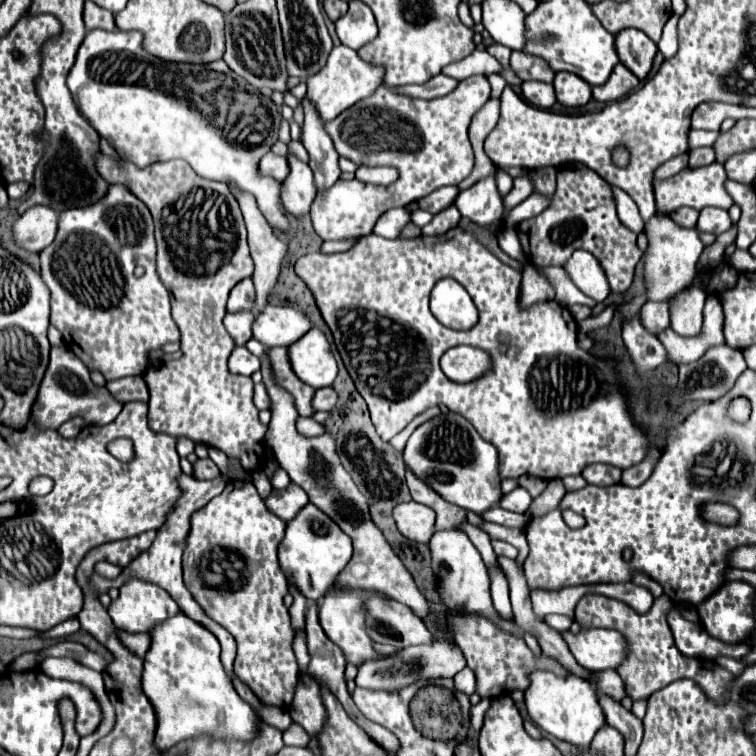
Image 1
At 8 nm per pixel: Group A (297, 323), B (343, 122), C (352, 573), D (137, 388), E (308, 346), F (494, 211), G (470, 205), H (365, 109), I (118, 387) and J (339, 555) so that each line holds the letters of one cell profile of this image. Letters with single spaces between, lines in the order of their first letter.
A
B H
C
D I
E
F G
J

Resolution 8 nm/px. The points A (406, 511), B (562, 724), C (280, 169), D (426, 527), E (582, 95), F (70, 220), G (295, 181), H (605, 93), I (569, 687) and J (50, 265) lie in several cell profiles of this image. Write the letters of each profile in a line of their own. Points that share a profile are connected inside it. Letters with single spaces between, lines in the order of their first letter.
A D
B I
C
E
F J
G
H

